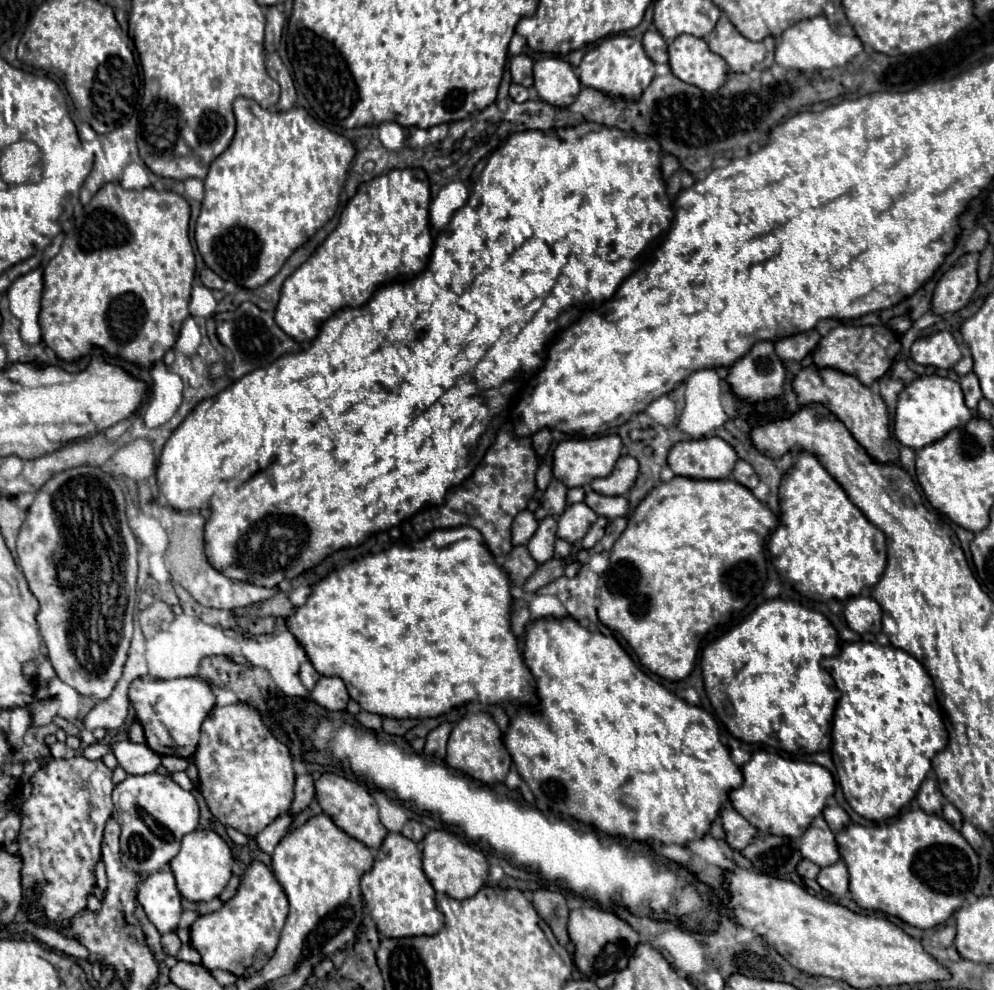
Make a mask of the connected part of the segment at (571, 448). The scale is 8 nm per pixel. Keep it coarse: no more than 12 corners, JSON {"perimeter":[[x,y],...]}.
{"perimeter":[[616,434],[562,440],[554,476],[568,488],[612,472],[622,440]]}

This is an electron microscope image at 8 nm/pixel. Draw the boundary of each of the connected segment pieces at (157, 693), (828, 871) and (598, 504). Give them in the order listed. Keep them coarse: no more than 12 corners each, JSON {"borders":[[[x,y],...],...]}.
{"borders":[[[198,678],[134,680],[146,744],[190,758],[214,708]],[[840,860],[820,870],[818,884],[836,896],[848,894],[848,870]],[[586,492],[584,500],[598,516],[614,520],[628,514],[626,496]]]}

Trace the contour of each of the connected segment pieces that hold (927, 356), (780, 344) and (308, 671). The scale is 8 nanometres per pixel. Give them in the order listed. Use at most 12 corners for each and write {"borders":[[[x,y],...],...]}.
{"borders":[[[936,332],[912,344],[922,366],[952,368],[960,358],[950,332]],[[808,330],[778,340],[774,350],[782,362],[802,362],[820,334]],[[310,662],[300,664],[300,682],[312,690],[320,674]]]}

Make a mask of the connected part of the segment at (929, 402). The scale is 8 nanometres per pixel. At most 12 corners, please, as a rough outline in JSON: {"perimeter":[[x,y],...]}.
{"perimeter":[[910,382],[898,398],[894,434],[920,450],[968,424],[958,382]]}

